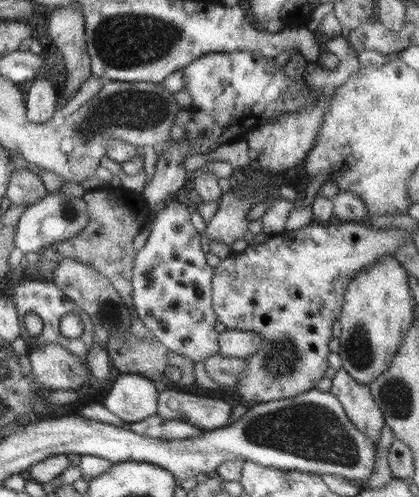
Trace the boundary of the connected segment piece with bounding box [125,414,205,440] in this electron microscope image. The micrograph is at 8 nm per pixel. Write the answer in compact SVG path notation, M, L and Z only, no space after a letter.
M155 414L140 422L128 422L126 428L133 433L157 438L158 440L184 440L200 436L205 429L198 428L188 422L164 420Z

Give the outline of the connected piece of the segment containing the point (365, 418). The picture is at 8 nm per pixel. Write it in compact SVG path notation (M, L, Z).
M344 369L336 371L330 392L342 403L353 425L378 444L380 431L385 426L382 410L375 403L366 384L356 382Z

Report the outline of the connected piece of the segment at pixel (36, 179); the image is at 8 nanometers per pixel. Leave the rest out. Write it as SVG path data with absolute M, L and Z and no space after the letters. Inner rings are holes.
M30 169L15 170L11 174L11 181L7 188L7 196L12 205L32 205L44 198L49 191L42 182L39 174Z

